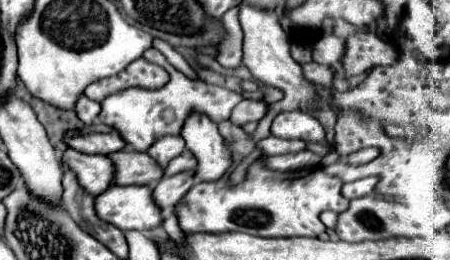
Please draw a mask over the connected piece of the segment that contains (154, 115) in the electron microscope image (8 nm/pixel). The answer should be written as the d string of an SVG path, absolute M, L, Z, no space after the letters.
M150 48L143 54L143 57L151 63L164 66L170 74L170 82L158 90L128 88L124 92L116 92L116 94L108 96L108 100L104 100L102 112L100 112L100 122L104 122L110 128L116 128L120 132L120 136L124 136L124 140L128 140L130 148L146 152L152 146L152 142L158 140L160 136L180 134L180 128L192 110L208 114L214 122L228 120L234 106L244 100L244 96L240 92L232 92L222 86L212 86L202 80L190 80L180 70L176 70L160 50Z

